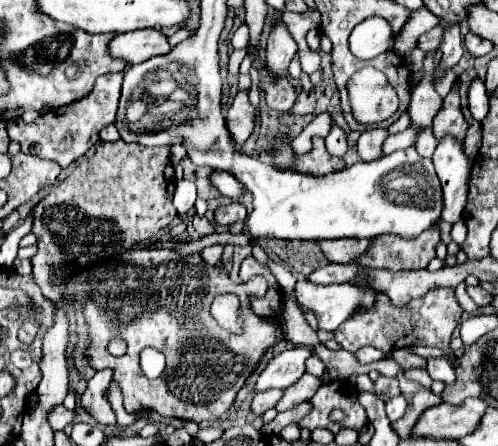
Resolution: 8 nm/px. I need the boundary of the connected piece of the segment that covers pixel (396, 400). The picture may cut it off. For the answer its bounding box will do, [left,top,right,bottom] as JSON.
[385,395,407,421]

